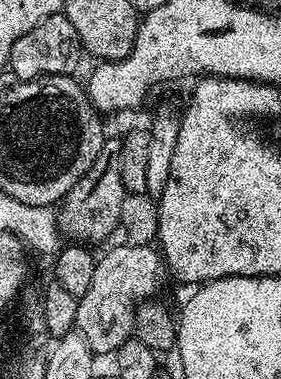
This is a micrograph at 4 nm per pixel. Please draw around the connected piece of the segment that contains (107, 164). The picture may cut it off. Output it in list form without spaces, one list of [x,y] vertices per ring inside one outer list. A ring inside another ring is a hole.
[[[106,137],[103,148],[95,163],[88,169],[75,187],[62,199],[58,209],[58,229],[79,242],[101,242],[121,223],[121,206],[126,196],[119,173],[119,152],[122,151],[122,137]]]

